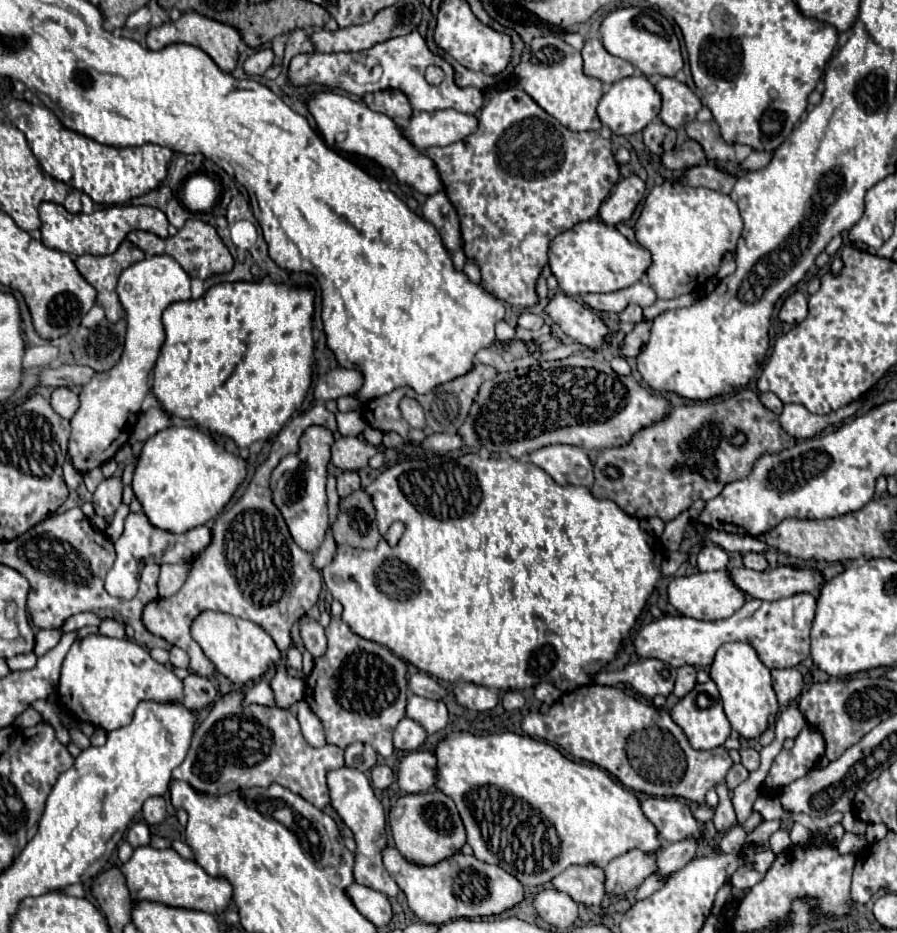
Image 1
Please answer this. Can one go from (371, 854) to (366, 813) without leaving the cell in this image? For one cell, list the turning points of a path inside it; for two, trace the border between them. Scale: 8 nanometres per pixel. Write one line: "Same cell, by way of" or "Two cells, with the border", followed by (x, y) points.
Same cell, by way of (370, 834)

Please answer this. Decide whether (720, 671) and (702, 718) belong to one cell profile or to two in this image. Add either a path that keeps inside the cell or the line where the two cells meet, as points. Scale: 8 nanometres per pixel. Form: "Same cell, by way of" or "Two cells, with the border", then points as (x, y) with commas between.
Two cells, with the border (710, 678), (716, 683), (725, 710), (725, 715), (727, 716), (727, 719), (729, 720), (732, 729)

